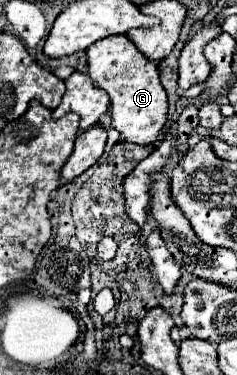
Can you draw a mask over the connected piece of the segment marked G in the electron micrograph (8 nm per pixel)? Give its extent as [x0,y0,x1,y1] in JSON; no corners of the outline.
[87,36,167,144]

